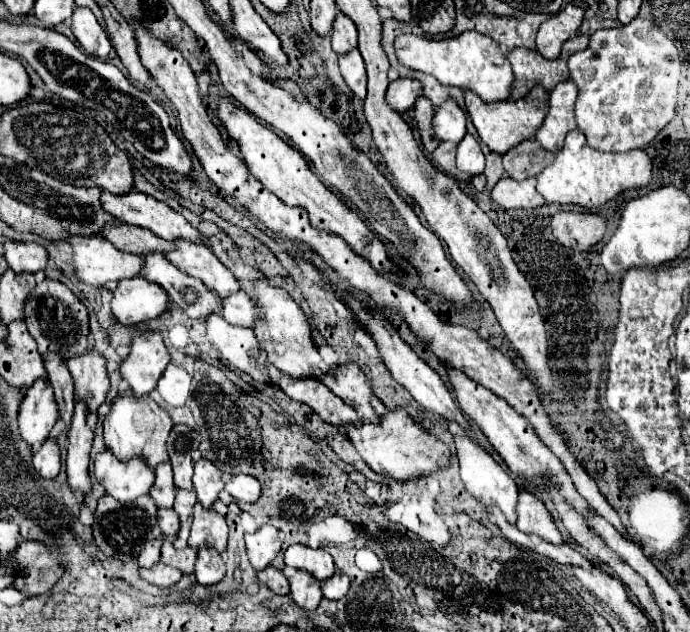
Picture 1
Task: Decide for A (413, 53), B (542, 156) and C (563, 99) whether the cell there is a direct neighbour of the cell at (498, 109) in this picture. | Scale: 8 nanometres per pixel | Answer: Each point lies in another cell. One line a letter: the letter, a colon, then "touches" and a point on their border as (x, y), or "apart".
A: touches (485, 100)
B: touches (518, 144)
C: touches (545, 116)

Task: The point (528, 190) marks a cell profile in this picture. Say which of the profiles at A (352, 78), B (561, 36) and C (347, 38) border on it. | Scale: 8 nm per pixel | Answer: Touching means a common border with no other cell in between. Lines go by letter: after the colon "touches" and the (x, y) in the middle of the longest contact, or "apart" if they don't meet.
A: apart
B: apart
C: apart

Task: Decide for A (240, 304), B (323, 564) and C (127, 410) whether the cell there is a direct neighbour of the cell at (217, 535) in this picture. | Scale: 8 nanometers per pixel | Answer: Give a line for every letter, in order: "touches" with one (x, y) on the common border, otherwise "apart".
A: apart
B: apart
C: apart

